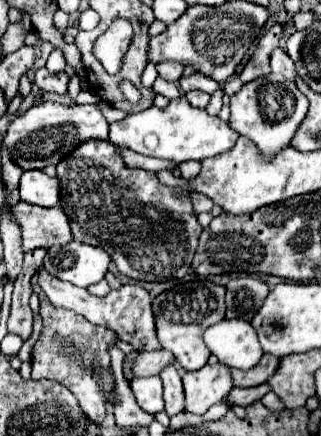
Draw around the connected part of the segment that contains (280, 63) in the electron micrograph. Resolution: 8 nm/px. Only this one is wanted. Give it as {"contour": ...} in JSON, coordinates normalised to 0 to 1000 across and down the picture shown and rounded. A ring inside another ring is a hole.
{"contour":[[[857,108],[844,117],[844,158],[850,167],[875,167],[900,186],[919,181],[919,144],[907,140],[907,131],[894,131],[894,117],[882,108]]]}

